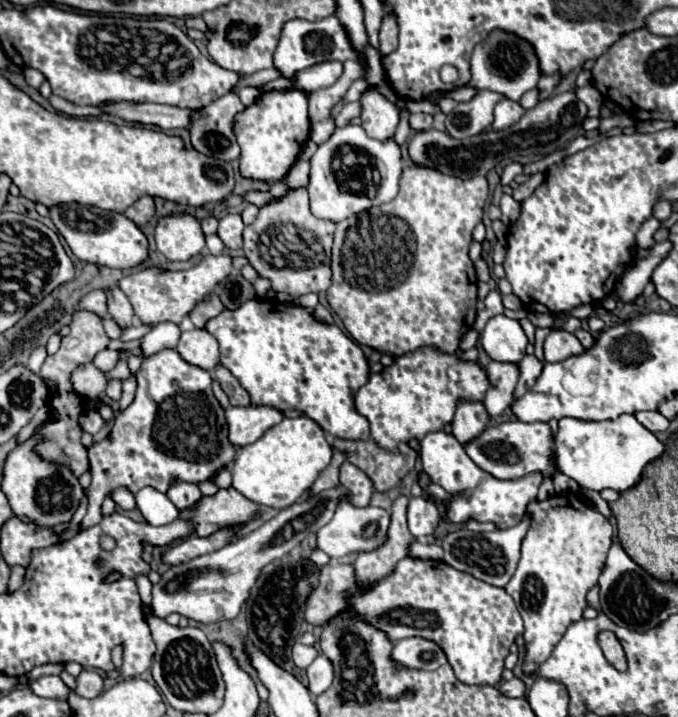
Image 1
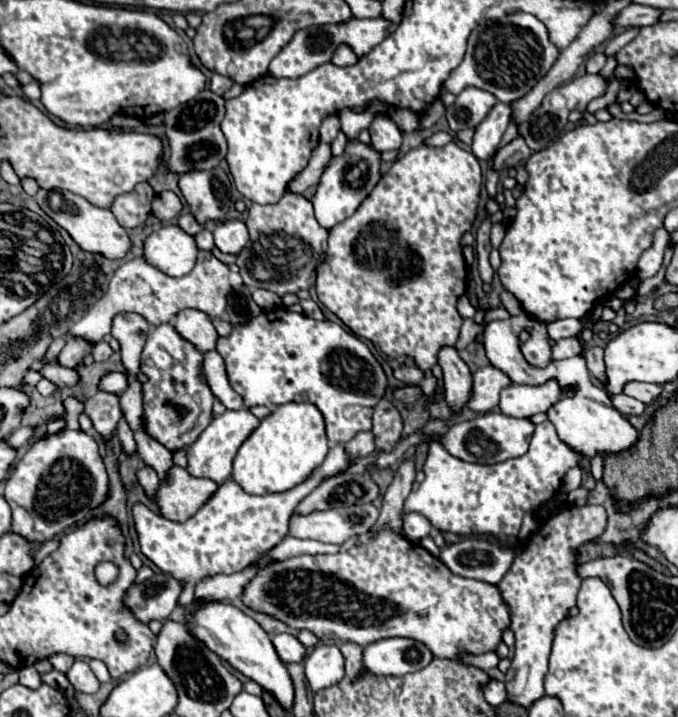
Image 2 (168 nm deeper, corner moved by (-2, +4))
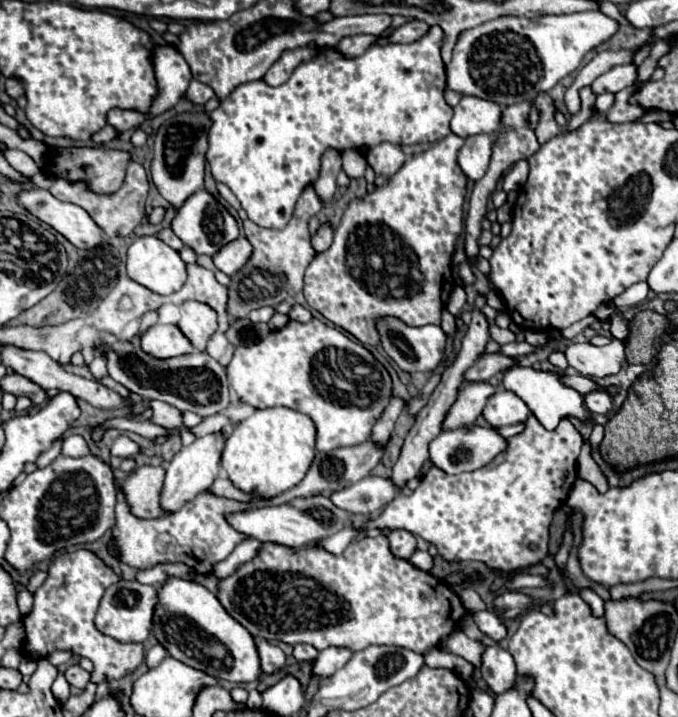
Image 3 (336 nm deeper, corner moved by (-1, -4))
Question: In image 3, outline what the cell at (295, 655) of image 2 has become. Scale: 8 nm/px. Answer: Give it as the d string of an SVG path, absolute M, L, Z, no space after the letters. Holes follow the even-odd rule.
M257 638L257 648L259 648L259 658L261 658L261 668L265 674L279 672L285 666L285 660L287 660L285 652L277 644Z

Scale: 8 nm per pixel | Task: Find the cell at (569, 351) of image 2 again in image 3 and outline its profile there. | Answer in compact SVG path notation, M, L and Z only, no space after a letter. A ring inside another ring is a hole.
M611 340L611 344L601 348L593 344L571 344L567 346L565 356L569 366L583 376L603 378L607 374L615 374L621 368L625 358L625 344L621 340Z

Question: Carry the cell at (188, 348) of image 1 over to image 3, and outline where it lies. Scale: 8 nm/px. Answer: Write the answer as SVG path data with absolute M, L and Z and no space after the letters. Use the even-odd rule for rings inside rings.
M189 300L181 304L181 320L177 326L197 350L205 350L207 340L217 330L217 316L213 308L207 308L207 304Z

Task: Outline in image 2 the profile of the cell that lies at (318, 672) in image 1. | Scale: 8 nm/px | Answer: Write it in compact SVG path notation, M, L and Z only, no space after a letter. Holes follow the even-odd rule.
M320 644L312 650L304 664L306 680L312 692L334 686L344 678L344 656L336 644Z

